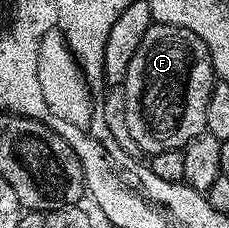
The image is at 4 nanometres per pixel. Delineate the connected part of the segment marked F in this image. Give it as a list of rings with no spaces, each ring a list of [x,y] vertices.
[[[153,23],[146,31],[146,35],[142,36],[142,41],[130,60],[129,70],[126,71],[122,84],[125,95],[126,124],[139,152],[151,155],[158,151],[182,150],[188,140],[203,132],[206,125],[206,107],[210,101],[213,84],[212,56],[206,43],[202,43],[202,39],[194,35],[194,31]]]

